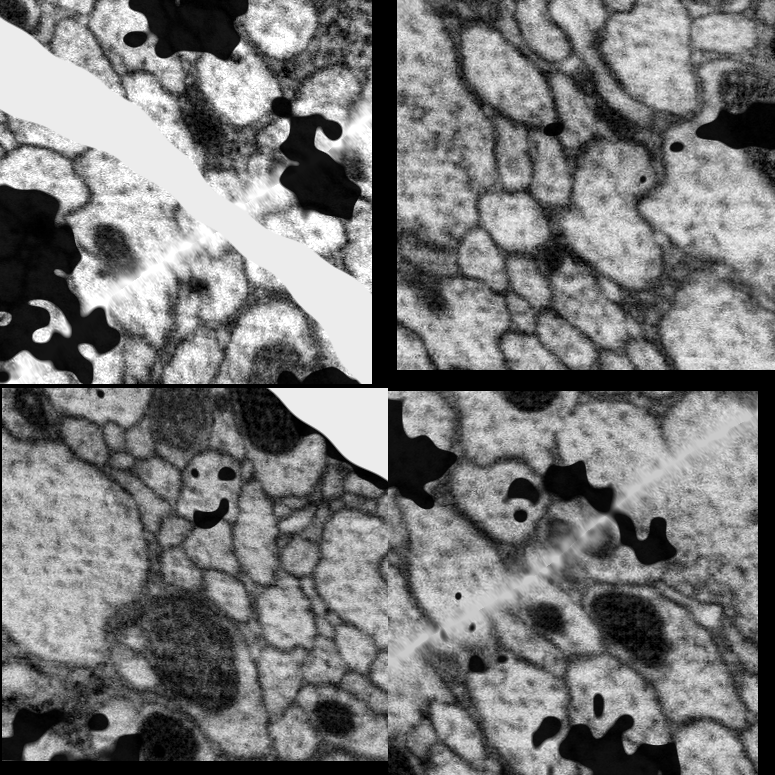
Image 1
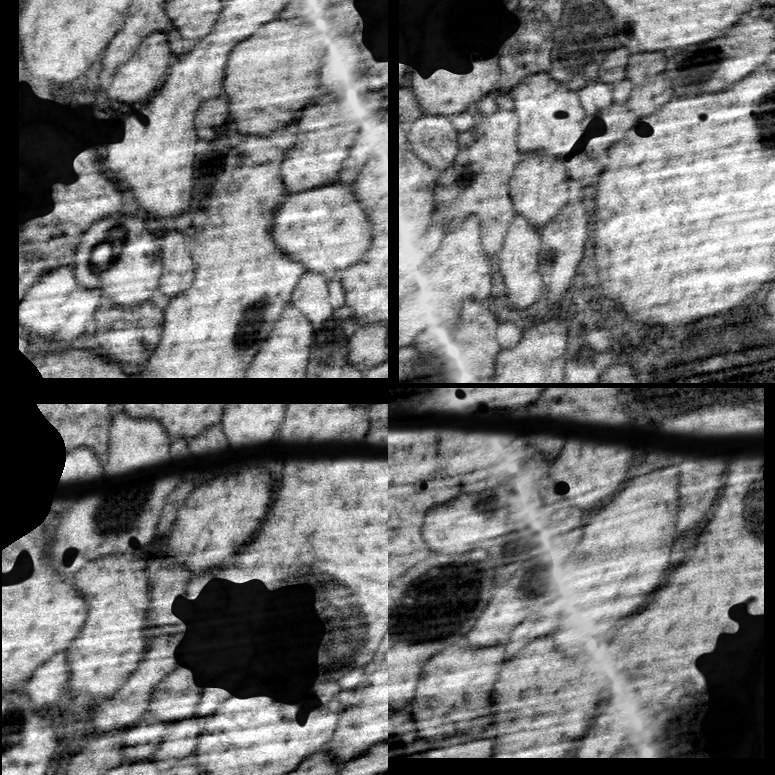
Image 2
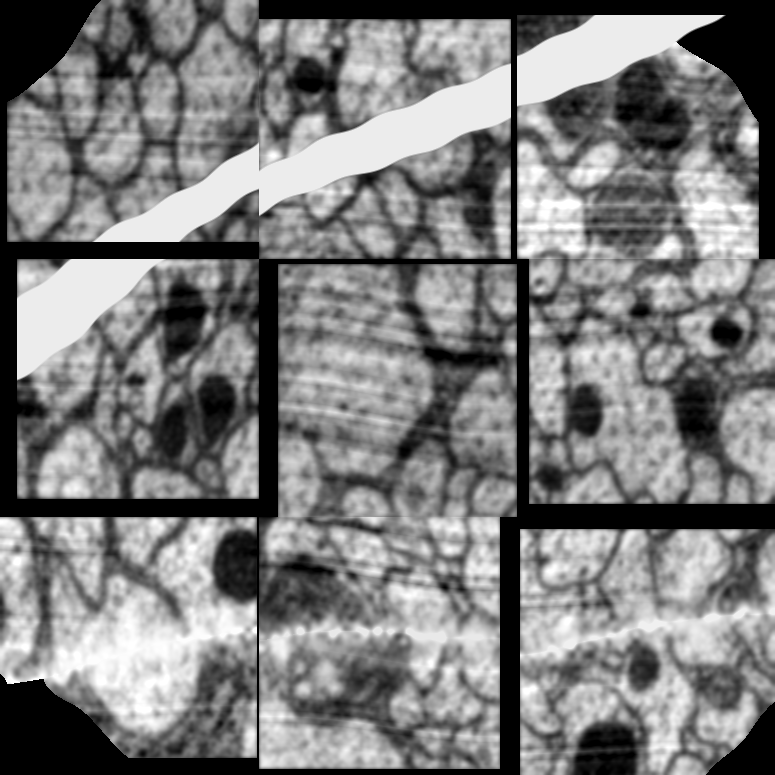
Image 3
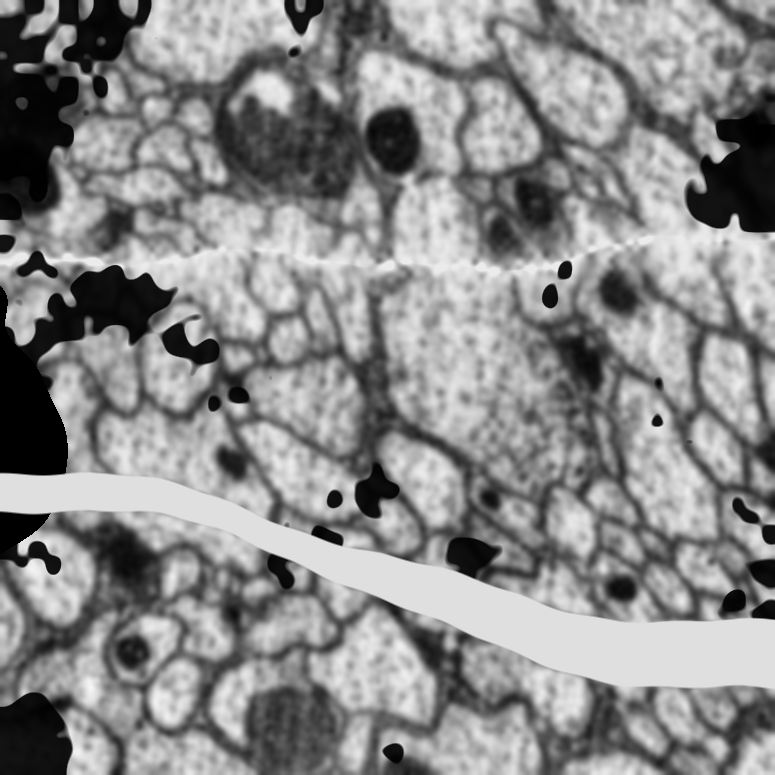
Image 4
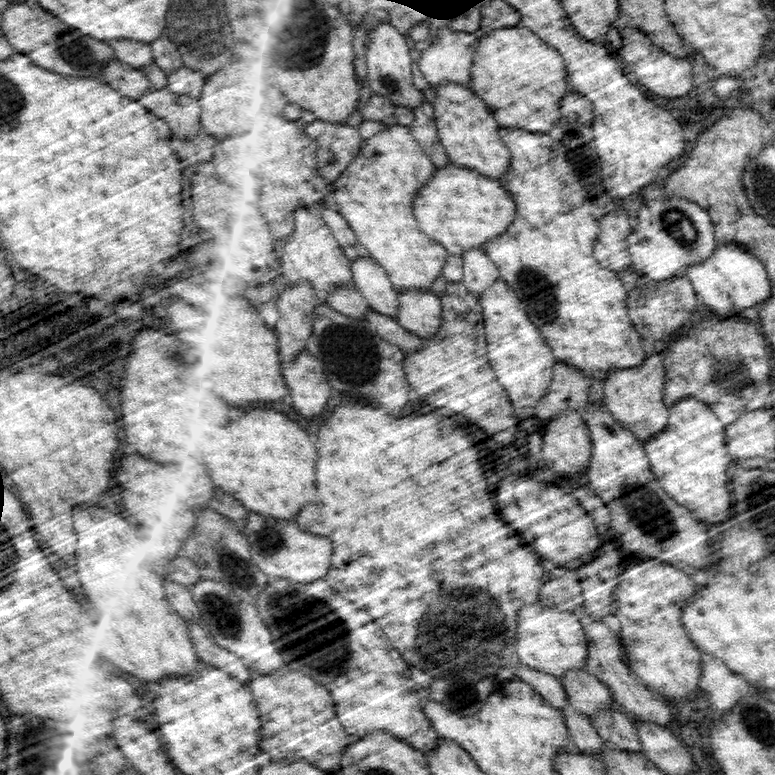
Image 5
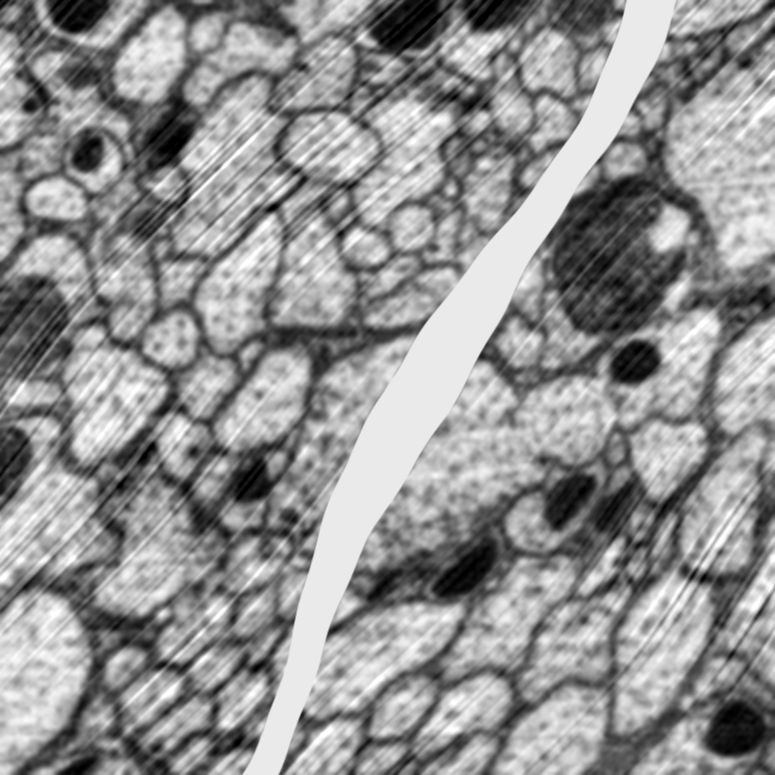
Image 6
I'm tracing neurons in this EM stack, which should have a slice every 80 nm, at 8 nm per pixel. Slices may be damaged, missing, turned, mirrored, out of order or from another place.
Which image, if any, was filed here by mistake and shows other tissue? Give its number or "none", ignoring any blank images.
none

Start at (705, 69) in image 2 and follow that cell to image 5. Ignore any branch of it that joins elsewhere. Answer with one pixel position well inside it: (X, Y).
(49, 44)

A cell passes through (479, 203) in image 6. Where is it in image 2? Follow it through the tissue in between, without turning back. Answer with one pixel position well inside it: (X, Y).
(459, 272)

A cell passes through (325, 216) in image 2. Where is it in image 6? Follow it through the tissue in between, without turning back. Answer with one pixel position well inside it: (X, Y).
(329, 148)

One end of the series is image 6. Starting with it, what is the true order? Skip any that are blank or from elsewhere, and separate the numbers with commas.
6, 4, 3, 1, 5, 2

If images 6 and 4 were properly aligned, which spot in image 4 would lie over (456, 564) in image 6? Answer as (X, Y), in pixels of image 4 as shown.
(570, 363)

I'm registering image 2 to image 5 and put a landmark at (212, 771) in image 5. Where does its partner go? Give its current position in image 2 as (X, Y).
(551, 735)

